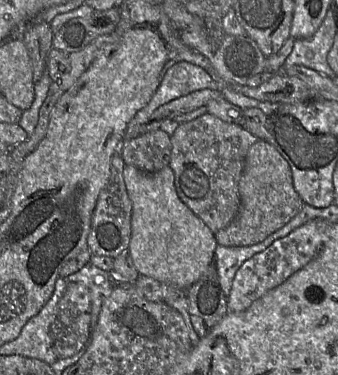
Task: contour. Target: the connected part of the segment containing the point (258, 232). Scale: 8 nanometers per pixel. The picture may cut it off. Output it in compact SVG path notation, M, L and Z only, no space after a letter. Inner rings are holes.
M263 139L250 146L239 181L240 207L236 217L214 234L217 244L250 246L286 225L302 208L304 202L293 186L289 163L270 143Z

